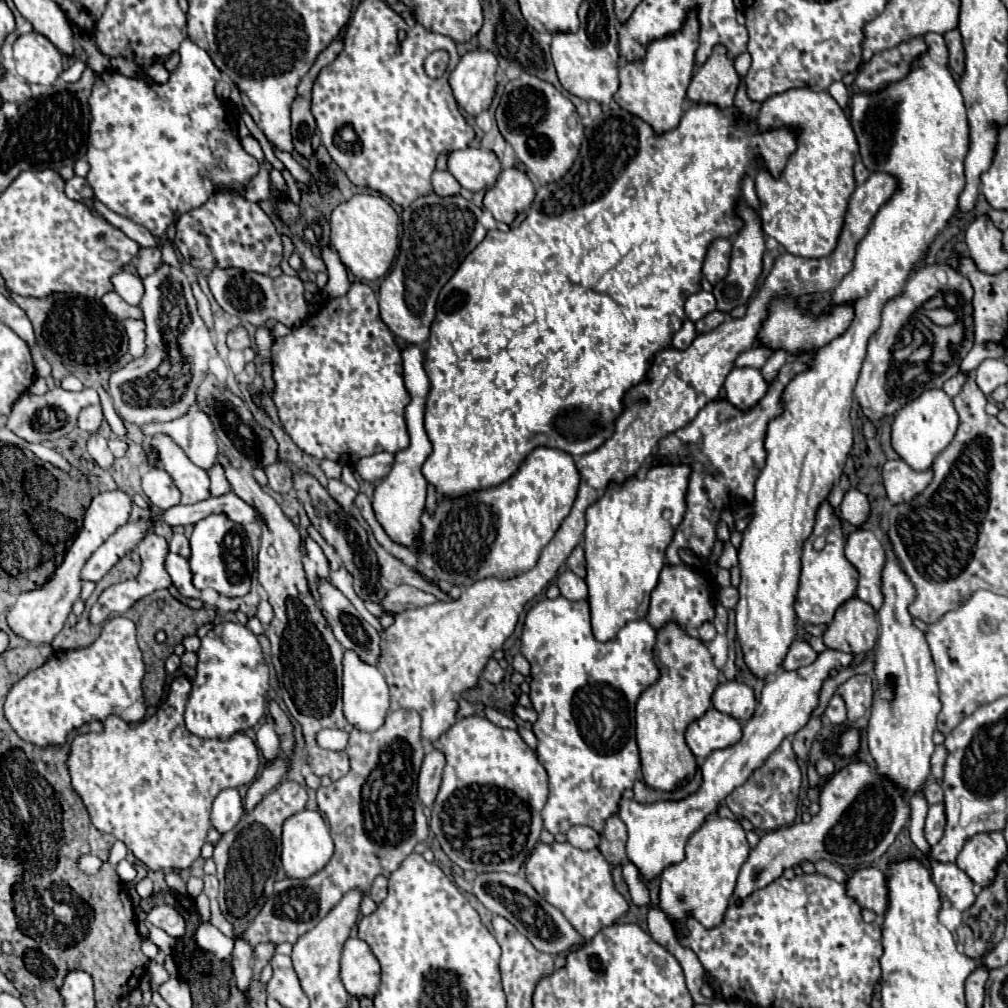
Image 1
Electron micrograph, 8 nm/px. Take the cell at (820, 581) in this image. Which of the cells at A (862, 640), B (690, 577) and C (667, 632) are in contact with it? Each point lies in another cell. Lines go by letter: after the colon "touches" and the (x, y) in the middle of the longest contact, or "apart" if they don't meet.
A: touches (838, 608)
B: apart
C: apart

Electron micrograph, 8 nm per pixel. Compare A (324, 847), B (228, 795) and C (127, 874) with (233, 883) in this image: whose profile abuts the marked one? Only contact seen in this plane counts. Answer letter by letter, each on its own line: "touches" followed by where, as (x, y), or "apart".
A: touches (281, 835)
B: touches (235, 824)
C: apart

